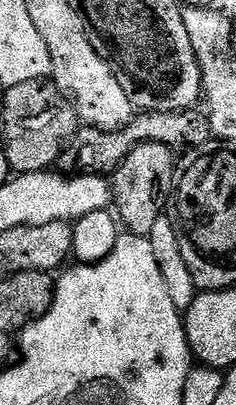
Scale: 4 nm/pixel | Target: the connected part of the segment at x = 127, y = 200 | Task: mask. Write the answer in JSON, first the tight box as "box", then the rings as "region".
{"box":[110,143,178,237],"region":[[[142,143],[134,147],[130,155],[126,155],[124,162],[116,168],[110,184],[115,212],[128,233],[147,237],[150,231],[154,231],[154,223],[158,223],[169,204],[177,172],[178,161],[173,150],[162,143]]]}

